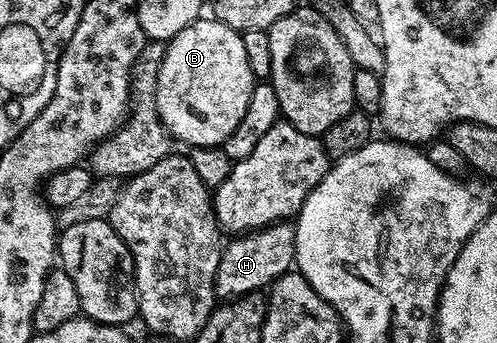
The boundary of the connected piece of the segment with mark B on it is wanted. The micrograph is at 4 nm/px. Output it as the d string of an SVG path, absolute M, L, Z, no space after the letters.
M215 18L207 19L193 21L167 41L154 93L168 135L192 148L217 147L234 134L234 126L250 106L254 83L241 33Z

